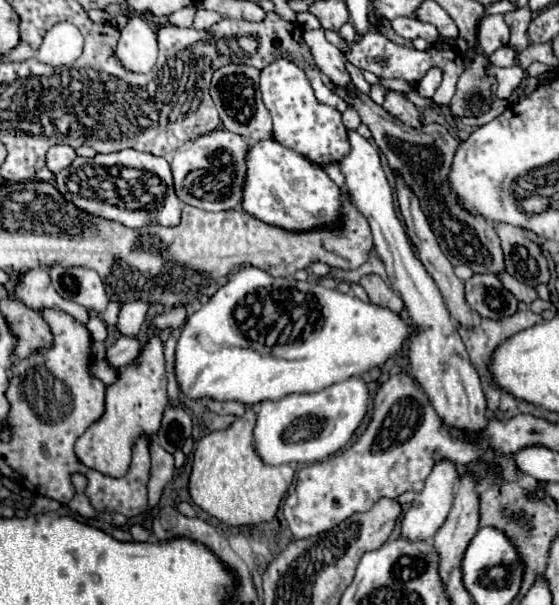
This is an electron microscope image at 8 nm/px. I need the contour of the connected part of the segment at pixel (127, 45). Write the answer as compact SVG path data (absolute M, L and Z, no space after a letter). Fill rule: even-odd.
M131 16L121 30L117 54L121 62L133 72L149 72L157 60L157 42L153 28L139 16Z

